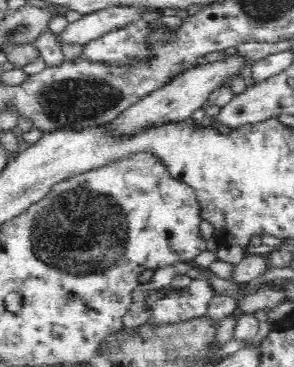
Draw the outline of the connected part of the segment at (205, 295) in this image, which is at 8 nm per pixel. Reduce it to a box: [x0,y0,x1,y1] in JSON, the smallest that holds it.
[149,277,214,324]

